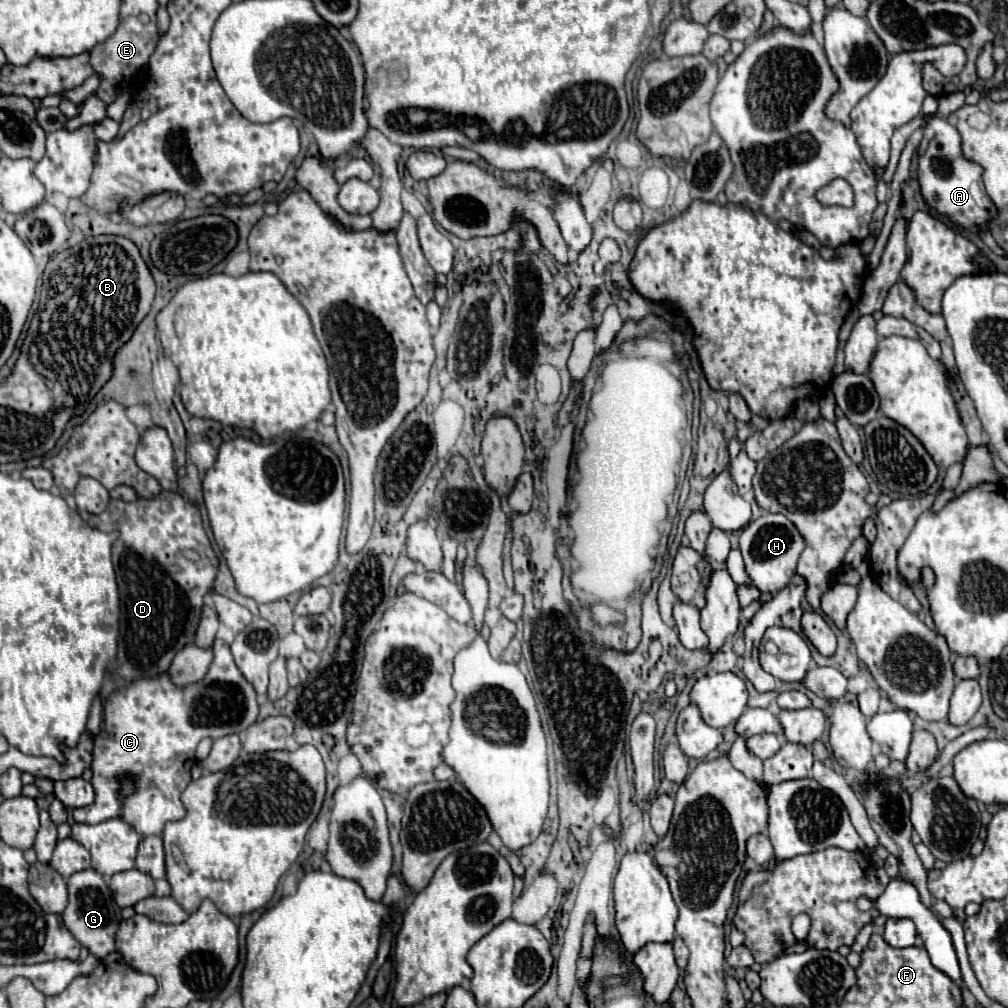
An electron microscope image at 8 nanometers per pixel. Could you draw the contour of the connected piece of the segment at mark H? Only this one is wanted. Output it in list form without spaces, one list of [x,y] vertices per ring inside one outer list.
[[[764,513],[752,523],[748,523],[740,533],[740,551],[746,563],[746,573],[752,579],[752,585],[764,593],[778,593],[784,589],[790,579],[796,575],[796,563],[806,547],[796,525],[782,513]]]

